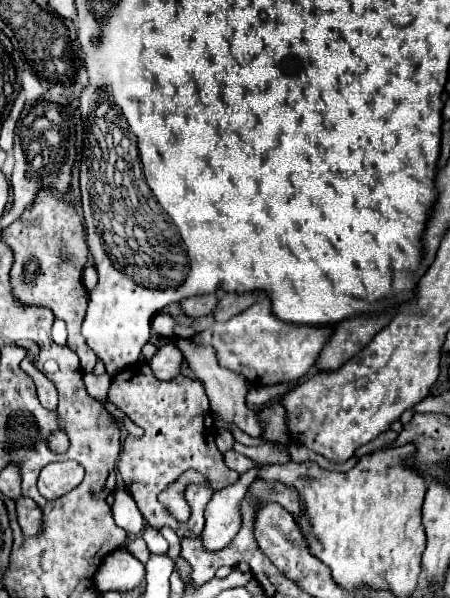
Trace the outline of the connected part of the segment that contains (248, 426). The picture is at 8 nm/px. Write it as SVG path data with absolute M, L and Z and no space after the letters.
M176 340L176 344L178 344L178 348L182 350L182 354L184 354L188 366L192 368L192 372L196 374L196 378L202 380L202 384L204 384L204 388L206 388L206 394L208 394L208 398L210 398L212 412L214 412L220 420L238 426L242 432L246 432L246 434L250 434L250 436L262 436L262 426L260 426L260 422L258 422L258 418L256 418L256 412L250 410L250 408L246 406L246 400L244 400L244 398L246 398L246 392L248 392L248 388L250 388L250 384L248 384L246 380L242 380L240 374L234 374L232 370L220 368L220 366L218 366L218 360L214 358L214 350L210 350L208 346L196 346L196 344L192 344L190 340Z

